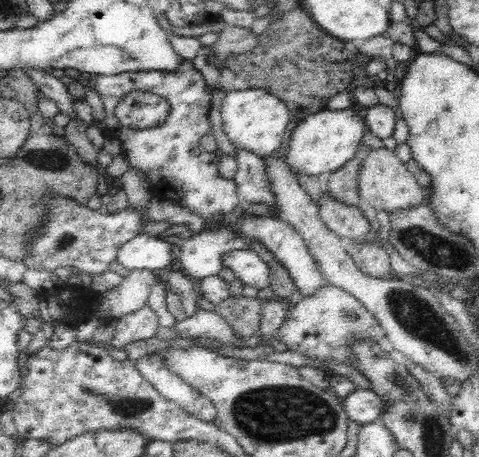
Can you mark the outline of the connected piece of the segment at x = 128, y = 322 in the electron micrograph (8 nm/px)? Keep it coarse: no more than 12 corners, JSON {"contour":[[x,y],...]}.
{"contour":[[147,304],[117,319],[118,350],[155,336],[159,318]]}

